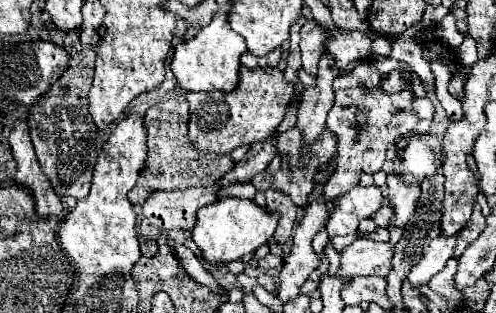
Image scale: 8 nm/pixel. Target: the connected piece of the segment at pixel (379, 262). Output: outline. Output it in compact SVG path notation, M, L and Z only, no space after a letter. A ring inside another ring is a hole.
M358 238L342 252L342 264L338 274L348 276L388 276L392 270L392 246L386 242L374 242Z

